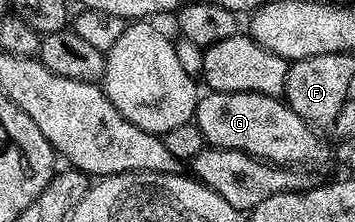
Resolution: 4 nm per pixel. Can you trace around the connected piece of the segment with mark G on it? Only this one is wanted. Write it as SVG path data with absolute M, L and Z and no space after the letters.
M210 91L199 98L192 119L210 147L242 151L255 159L295 169L311 169L326 159L323 136L273 95Z

